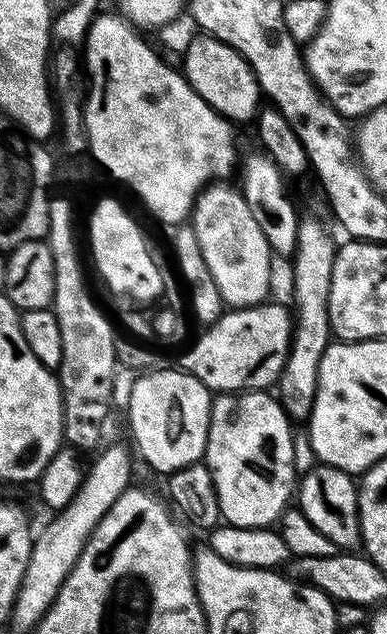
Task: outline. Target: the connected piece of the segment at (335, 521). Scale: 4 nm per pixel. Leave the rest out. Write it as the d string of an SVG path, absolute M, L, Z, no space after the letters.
M318 462L305 476L300 476L295 487L295 503L301 506L305 519L337 549L357 549L362 546L361 526L357 512L357 483L350 472L340 465L332 467Z

